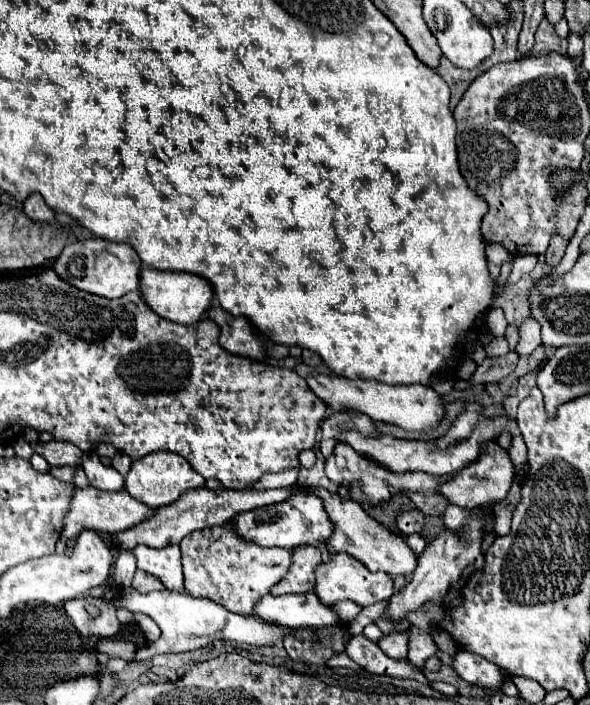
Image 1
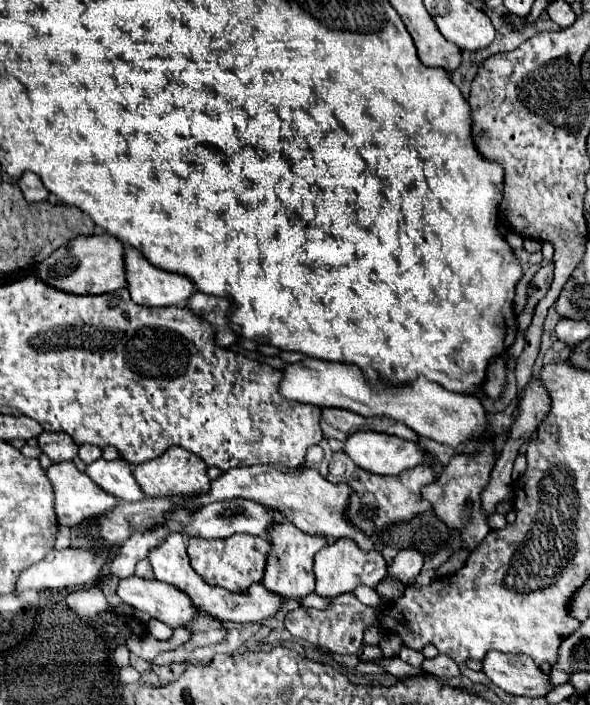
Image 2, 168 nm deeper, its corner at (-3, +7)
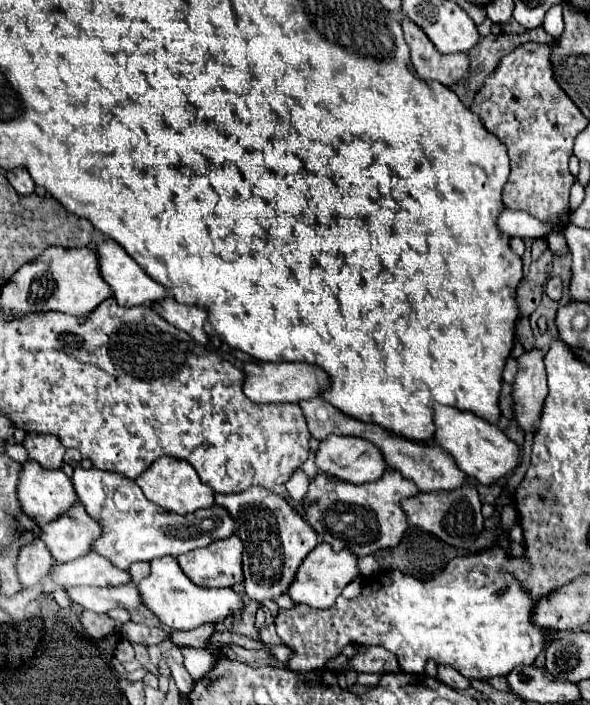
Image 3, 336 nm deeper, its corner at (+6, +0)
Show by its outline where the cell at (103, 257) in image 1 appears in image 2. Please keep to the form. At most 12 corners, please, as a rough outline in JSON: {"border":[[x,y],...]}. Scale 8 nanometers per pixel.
{"border":[[75,237],[43,259],[41,281],[71,295],[127,285],[123,243]]}

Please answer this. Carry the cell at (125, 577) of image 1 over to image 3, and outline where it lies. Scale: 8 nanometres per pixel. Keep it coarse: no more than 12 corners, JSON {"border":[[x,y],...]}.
{"border":[[76,468],[104,526],[92,550],[120,570],[236,534],[226,508],[166,512],[134,480]]}

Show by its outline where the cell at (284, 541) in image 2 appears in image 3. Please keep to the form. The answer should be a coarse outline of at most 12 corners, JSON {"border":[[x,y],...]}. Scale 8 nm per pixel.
{"border":[[266,488],[216,494],[244,542],[244,592],[282,596],[318,534]]}

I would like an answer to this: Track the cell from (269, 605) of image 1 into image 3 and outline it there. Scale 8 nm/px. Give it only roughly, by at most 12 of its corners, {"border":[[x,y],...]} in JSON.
{"border":[[176,558],[150,562],[142,602],[194,630],[242,614],[244,594],[196,586]]}

